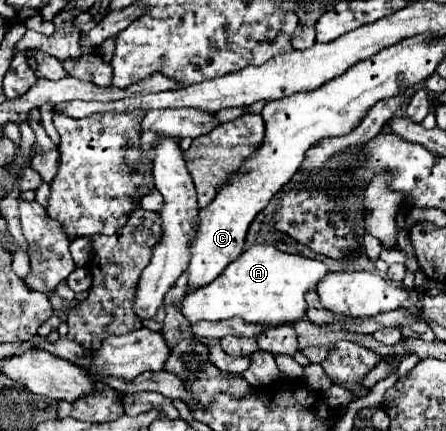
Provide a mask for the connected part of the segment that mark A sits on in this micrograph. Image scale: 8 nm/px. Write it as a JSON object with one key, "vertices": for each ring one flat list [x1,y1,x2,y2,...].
{"vertices":[[253,245,243,251,239,259,229,263,211,285,189,291,175,307,187,317,189,323,221,321,227,317,243,317,245,321,261,325,287,325,305,315,305,293,329,273,327,265,319,259,283,253,271,245]]}

